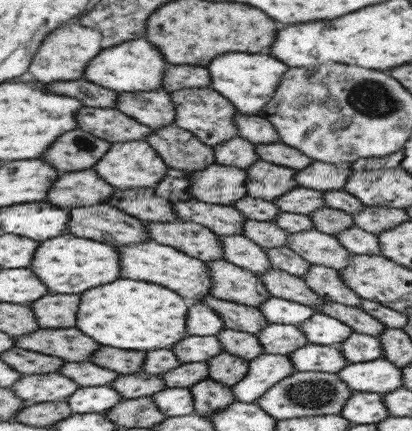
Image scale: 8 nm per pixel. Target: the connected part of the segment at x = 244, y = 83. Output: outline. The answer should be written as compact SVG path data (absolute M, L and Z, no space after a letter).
M227 53L217 55L209 67L211 89L217 91L221 97L227 99L238 113L257 115L257 113L271 100L270 94L275 92L282 75L285 74L285 65L269 55L247 55L247 53Z

